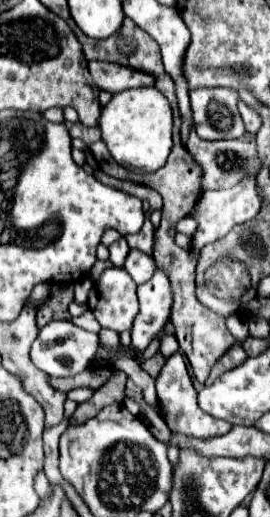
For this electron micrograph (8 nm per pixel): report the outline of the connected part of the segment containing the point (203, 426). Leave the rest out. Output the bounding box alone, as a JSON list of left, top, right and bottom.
[156,353,232,439]

